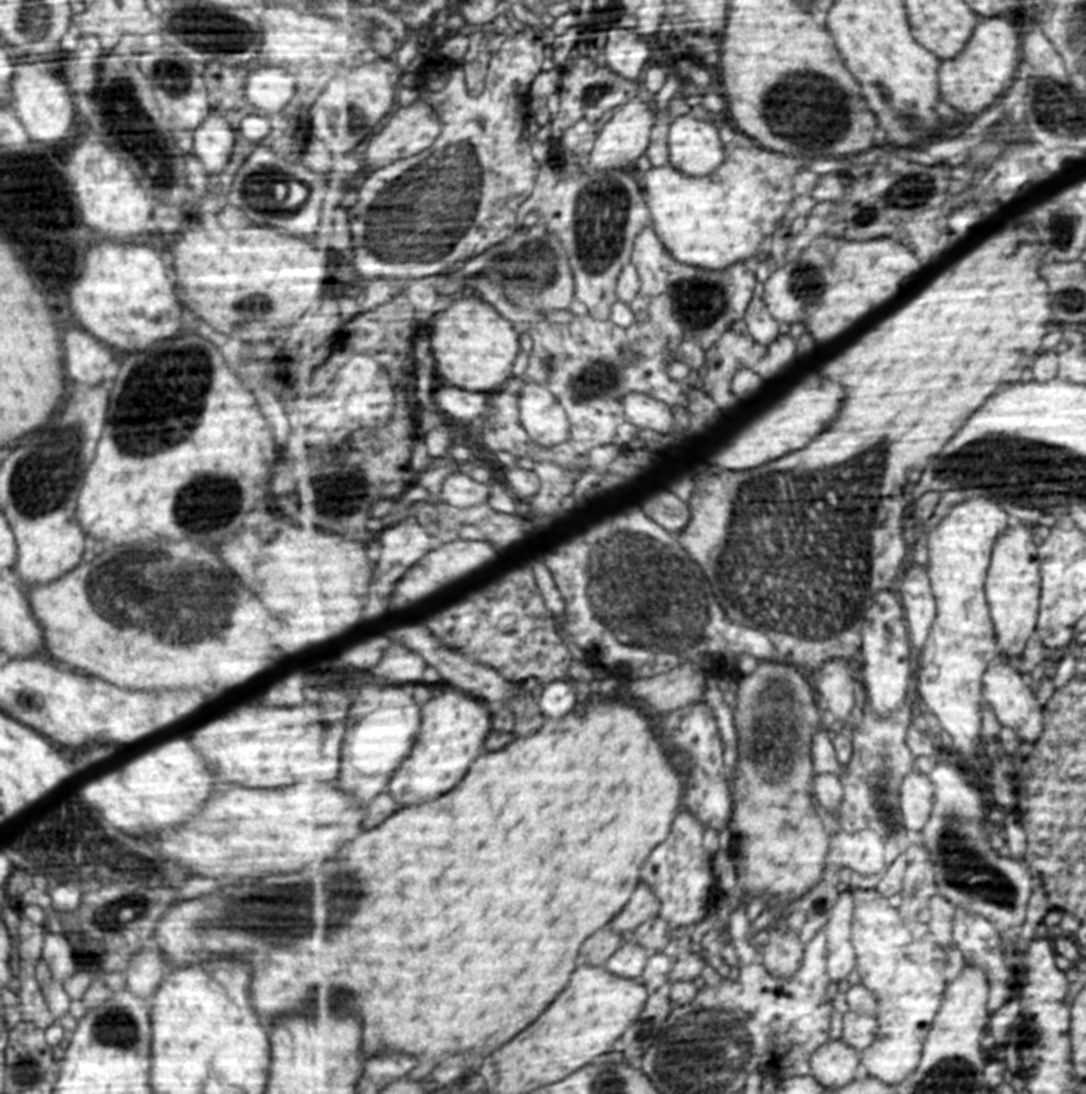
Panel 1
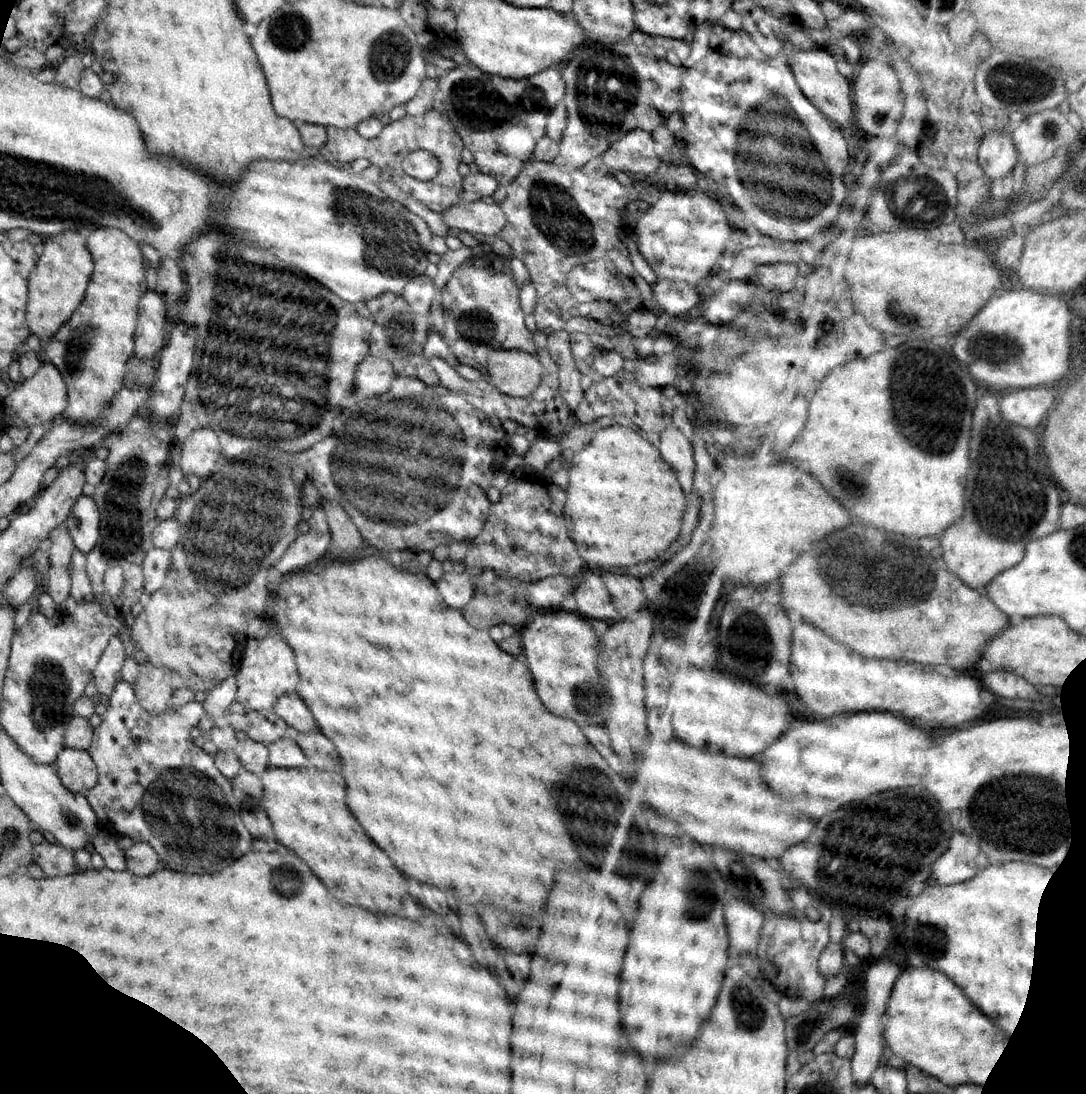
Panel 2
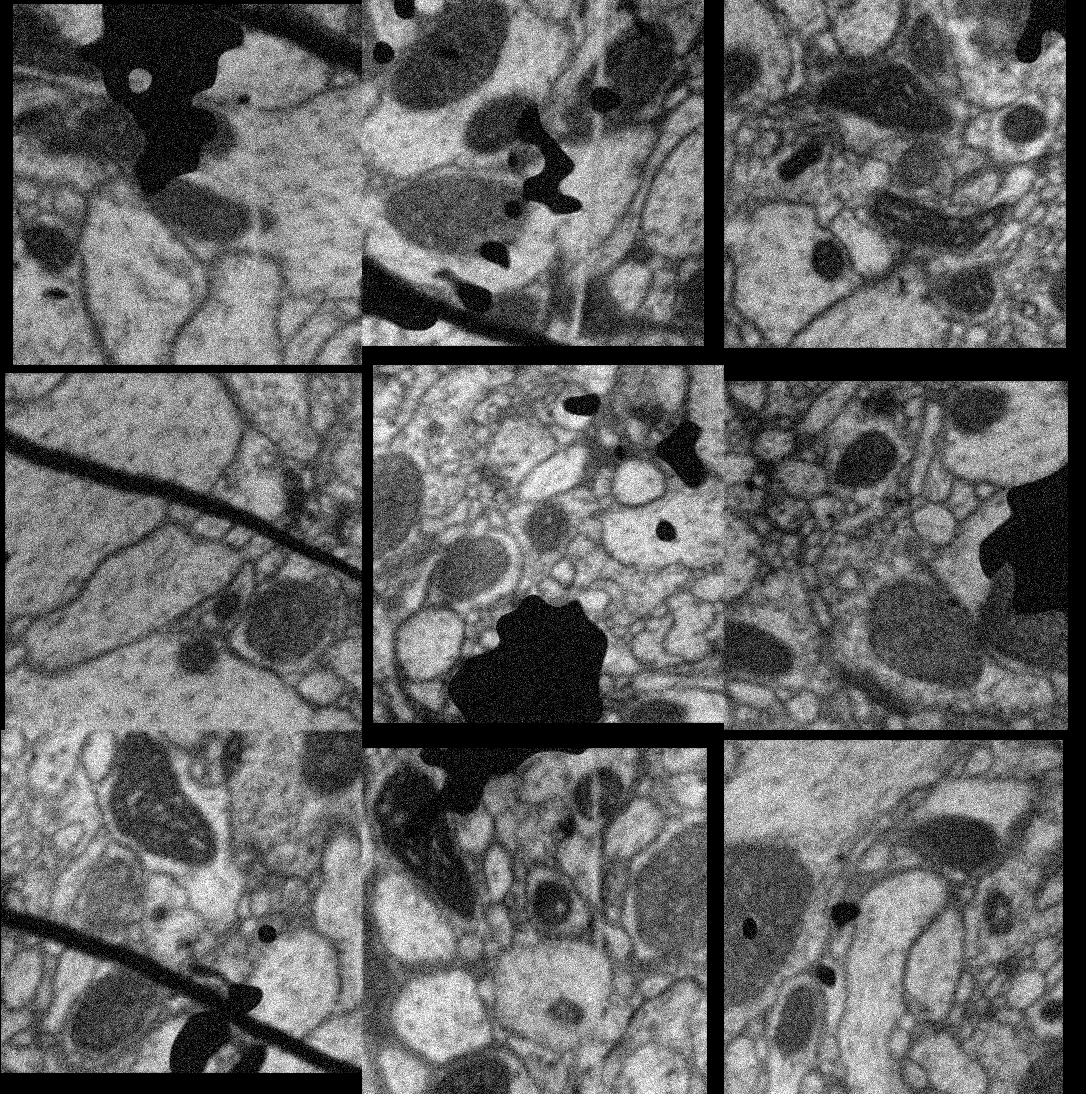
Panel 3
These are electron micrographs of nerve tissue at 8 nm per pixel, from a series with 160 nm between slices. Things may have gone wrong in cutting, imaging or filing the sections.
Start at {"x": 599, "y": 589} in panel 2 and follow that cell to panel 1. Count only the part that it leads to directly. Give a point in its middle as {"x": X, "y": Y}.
{"x": 401, "y": 663}

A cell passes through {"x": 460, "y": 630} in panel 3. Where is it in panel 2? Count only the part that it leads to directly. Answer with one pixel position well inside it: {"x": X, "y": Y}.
{"x": 680, "y": 235}

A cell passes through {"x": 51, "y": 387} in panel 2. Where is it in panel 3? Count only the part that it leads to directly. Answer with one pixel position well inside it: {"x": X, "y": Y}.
{"x": 953, "y": 1071}

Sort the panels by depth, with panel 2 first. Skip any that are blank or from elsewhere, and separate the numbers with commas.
2, 1, 3

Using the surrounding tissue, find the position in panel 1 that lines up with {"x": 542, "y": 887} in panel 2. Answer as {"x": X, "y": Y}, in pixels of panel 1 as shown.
{"x": 378, "y": 995}

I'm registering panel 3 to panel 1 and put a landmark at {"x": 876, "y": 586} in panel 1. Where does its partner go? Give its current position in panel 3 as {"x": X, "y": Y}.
{"x": 791, "y": 948}

